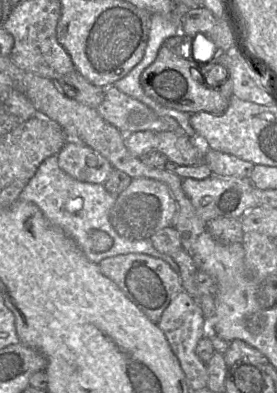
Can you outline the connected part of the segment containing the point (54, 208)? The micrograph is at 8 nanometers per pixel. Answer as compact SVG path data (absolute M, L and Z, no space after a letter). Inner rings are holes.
M52 155L40 164L34 176L20 193L18 200L35 204L42 211L43 215L70 237L93 263L98 264L105 258L117 255L140 253L165 261L174 271L179 273L179 266L174 259L158 252L153 247L150 239L129 240L121 237L114 230L109 216L116 197L116 195L109 193L105 189L104 184L85 183L72 178L60 169L57 155ZM94 230L104 231L111 236L113 245L109 250L104 252L95 252L93 250L90 236Z

